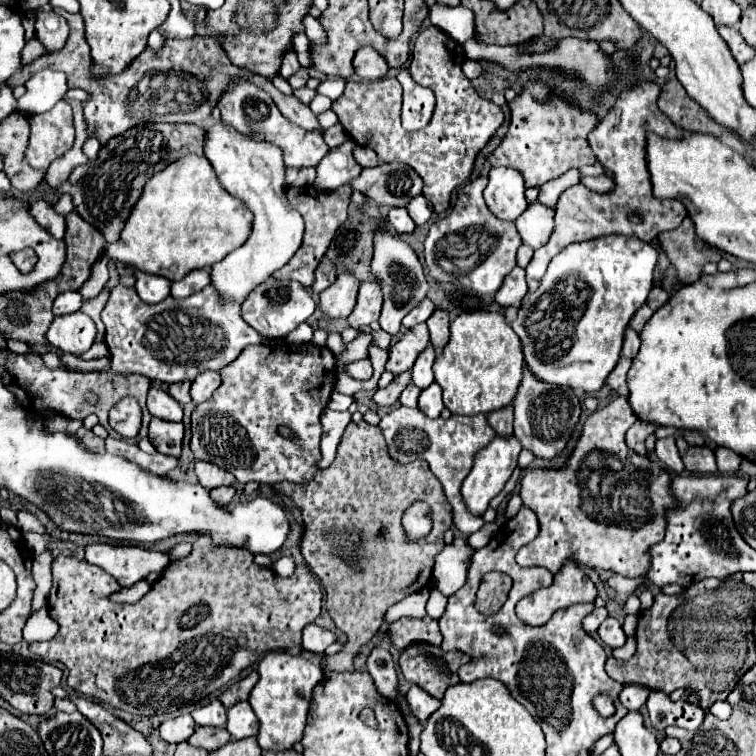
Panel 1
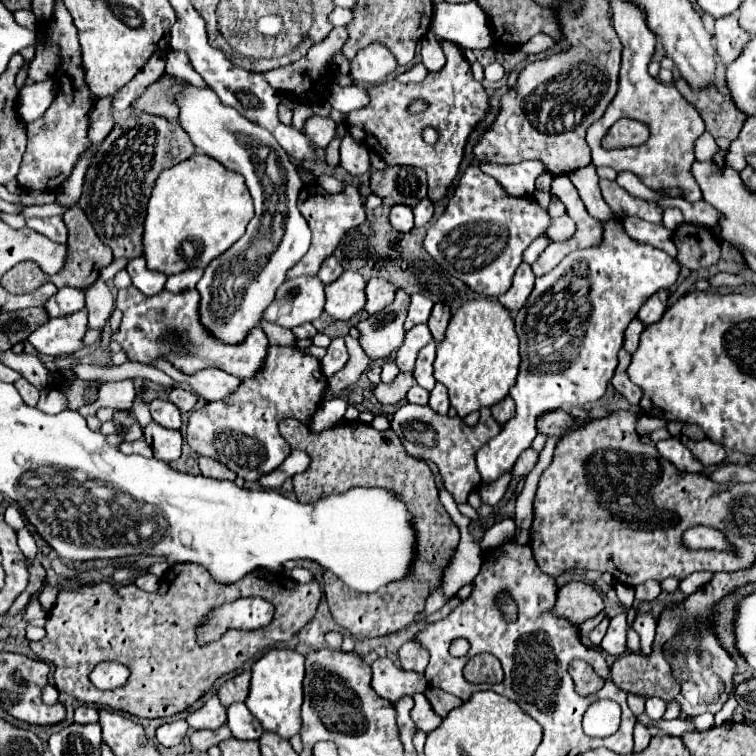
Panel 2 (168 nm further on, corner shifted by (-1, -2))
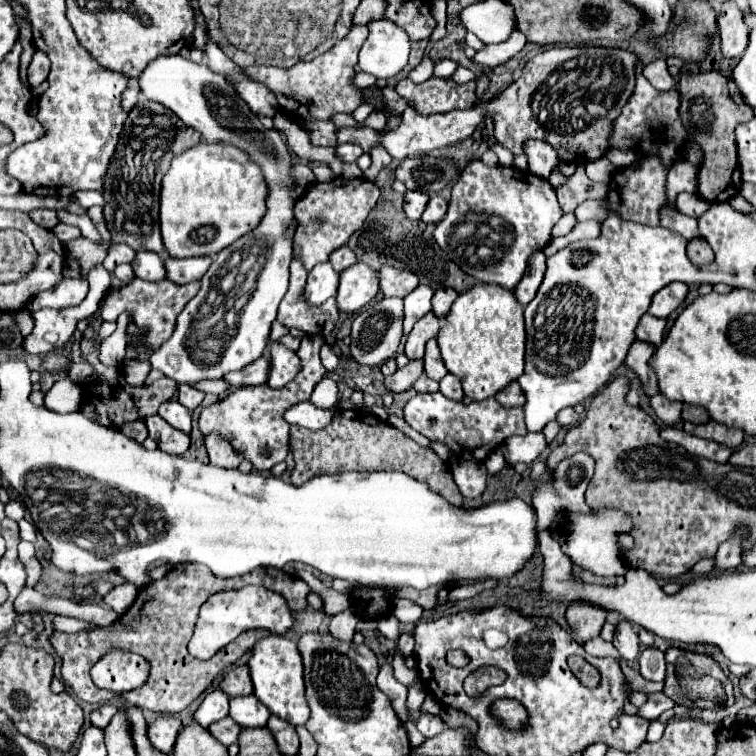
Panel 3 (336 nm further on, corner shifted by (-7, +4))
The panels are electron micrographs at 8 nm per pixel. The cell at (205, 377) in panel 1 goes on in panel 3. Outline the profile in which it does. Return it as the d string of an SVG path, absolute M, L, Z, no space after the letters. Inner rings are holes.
M261 356L257 362L249 364L247 368L225 374L225 380L231 384L231 388L241 388L241 386L265 384L267 376L269 376L269 356Z

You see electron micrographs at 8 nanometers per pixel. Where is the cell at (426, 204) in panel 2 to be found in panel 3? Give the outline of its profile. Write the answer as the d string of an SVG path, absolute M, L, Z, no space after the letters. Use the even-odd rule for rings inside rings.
M433 194L421 220L425 224L437 224L437 222L441 222L441 218L445 218L445 214L447 214L447 200L439 194Z

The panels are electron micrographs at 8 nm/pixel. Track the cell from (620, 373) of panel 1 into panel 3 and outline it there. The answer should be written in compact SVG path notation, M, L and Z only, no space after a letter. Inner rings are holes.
M635 340L633 346L629 348L627 358L625 358L627 366L641 378L641 384L643 384L643 390L645 390L647 396L655 396L659 392L655 370L649 366L649 362L653 358L653 352L655 352L653 344Z

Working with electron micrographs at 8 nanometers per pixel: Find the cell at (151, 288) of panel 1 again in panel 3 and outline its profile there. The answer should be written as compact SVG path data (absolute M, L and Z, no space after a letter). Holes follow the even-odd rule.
M137 252L135 260L131 262L131 268L135 272L137 278L141 280L149 280L149 282L159 282L165 278L165 266L163 260L159 258L159 254L155 252Z

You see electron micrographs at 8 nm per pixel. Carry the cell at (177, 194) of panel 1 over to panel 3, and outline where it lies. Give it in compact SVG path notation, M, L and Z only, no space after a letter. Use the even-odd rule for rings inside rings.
M199 142L173 158L169 172L163 178L161 188L161 234L165 242L165 250L175 258L191 258L191 256L213 256L239 240L241 236L255 230L265 216L265 198L267 198L267 182L261 174L261 168L253 164L249 154L237 146L229 144L209 144Z

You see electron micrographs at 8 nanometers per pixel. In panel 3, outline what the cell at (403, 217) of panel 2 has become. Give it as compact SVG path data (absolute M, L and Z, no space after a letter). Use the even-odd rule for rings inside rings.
M409 190L409 192L405 194L405 204L403 204L405 214L407 214L411 220L421 220L421 214L423 214L427 202L429 202L429 194L419 192L419 190L415 190L415 192Z

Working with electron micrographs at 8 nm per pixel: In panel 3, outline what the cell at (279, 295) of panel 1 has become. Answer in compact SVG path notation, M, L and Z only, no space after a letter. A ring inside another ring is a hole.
M329 262L317 264L309 272L309 280L305 286L305 298L309 300L309 304L319 306L327 298L337 294L337 286L339 286L339 274L333 270L333 266Z

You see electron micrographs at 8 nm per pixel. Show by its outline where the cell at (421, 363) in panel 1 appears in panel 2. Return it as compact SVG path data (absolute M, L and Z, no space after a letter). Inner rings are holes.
M427 344L419 356L417 356L417 364L413 370L413 378L417 380L417 384L425 390L433 390L435 386L435 378L433 378L433 360L435 360L435 344Z

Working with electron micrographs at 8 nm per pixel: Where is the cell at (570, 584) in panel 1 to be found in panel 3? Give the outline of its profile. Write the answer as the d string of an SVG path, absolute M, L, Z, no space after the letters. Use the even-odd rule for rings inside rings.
M575 602L567 606L567 624L571 626L571 630L577 630L577 642L587 642L599 636L601 626L605 624L605 616L605 610L599 610L597 606L587 606L587 602Z

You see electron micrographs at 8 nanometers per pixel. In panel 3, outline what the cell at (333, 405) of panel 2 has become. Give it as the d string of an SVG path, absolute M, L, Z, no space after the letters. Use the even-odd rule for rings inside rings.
M299 402L299 404L291 406L283 414L283 418L287 424L299 424L299 426L317 430L317 428L323 428L325 424L329 424L331 418L335 416L335 412L337 412L337 408L335 410L321 410L321 408L315 408L311 402Z

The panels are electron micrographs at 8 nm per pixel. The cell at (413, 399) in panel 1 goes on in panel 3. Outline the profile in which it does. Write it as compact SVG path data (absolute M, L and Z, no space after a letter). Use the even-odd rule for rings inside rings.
M423 374L413 386L415 386L417 392L437 392L439 390L439 382L431 380L427 374Z

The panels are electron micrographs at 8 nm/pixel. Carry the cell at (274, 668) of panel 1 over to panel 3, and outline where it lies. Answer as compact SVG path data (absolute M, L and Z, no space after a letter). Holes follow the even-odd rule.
M265 636L261 638L251 652L247 662L255 696L279 718L285 718L293 726L301 726L309 718L309 706L305 700L305 684L303 684L303 662L297 650L297 644L285 636Z

